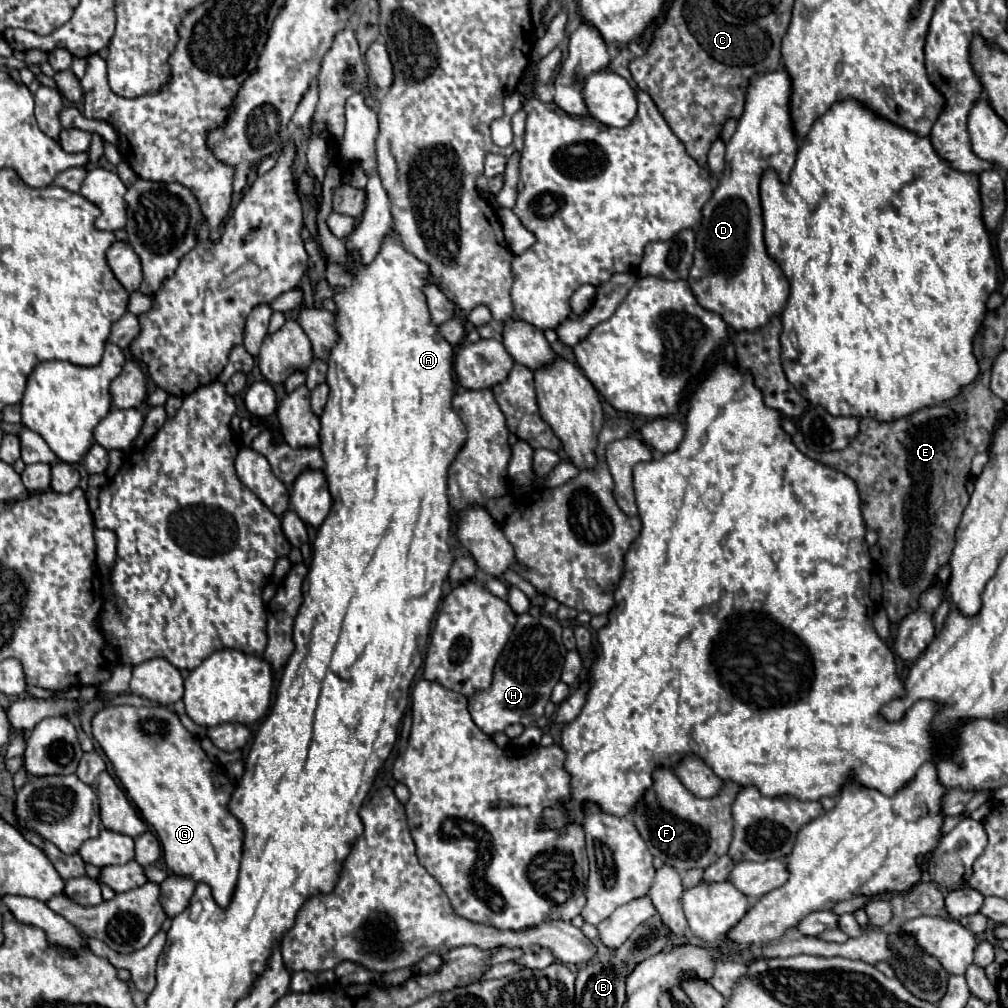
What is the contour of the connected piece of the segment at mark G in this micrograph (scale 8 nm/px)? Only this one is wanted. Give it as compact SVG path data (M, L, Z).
M111 706L101 710L93 718L93 736L111 760L115 774L119 776L127 796L137 804L145 822L149 822L163 846L163 858L167 868L177 876L187 876L195 884L203 882L211 888L211 894L217 906L227 908L233 890L237 886L239 876L239 862L243 852L243 826L241 822L229 812L229 800L235 790L235 784L227 778L221 780L219 768L209 760L205 750L201 748L199 738L195 738L179 720L179 716L163 706L157 708L135 708L135 706Z

